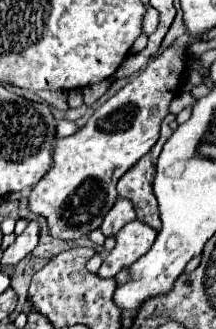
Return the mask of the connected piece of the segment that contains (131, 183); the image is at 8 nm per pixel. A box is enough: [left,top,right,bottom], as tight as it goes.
[117,114,173,232]

